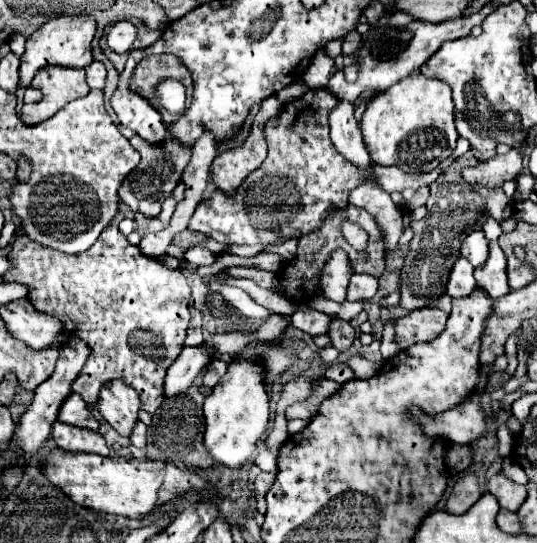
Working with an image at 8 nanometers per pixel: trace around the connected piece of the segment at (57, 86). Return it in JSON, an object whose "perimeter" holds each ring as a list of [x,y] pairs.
{"perimeter":[[[61,66],[41,68],[33,78],[31,88],[39,90],[43,98],[41,102],[23,106],[21,120],[29,126],[49,120],[65,104],[89,92],[89,86],[85,82],[85,72],[81,68],[61,68]]]}

